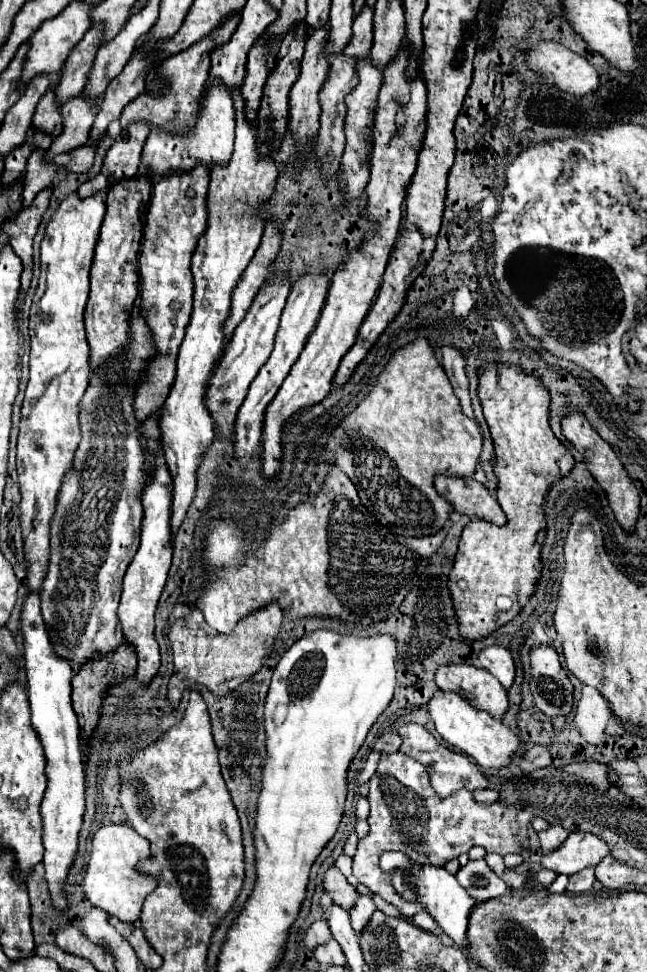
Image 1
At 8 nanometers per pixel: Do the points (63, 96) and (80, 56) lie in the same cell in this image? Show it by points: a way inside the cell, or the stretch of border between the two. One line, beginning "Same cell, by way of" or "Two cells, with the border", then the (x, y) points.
Same cell, by way of (68, 76)

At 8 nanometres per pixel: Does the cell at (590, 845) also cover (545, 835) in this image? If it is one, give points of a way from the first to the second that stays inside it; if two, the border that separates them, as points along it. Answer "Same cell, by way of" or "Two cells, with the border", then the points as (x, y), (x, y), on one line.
Two cells, with the border (543, 855), (551, 854), (551, 851), (554, 851), (555, 849), (558, 849), (560, 846), (562, 846), (562, 844), (568, 839), (569, 833)

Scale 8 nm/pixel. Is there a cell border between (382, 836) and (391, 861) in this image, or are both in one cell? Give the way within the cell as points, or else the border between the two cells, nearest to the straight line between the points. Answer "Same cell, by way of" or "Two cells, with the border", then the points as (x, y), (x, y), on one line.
Two cells, with the border (396, 889), (392, 884), (391, 874), (380, 868), (381, 855), (389, 851), (401, 852), (410, 857), (415, 865), (419, 866)

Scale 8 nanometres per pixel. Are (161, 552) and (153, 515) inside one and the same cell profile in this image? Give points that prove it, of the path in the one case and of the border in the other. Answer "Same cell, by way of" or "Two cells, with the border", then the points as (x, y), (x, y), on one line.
Same cell, by way of (155, 534)

